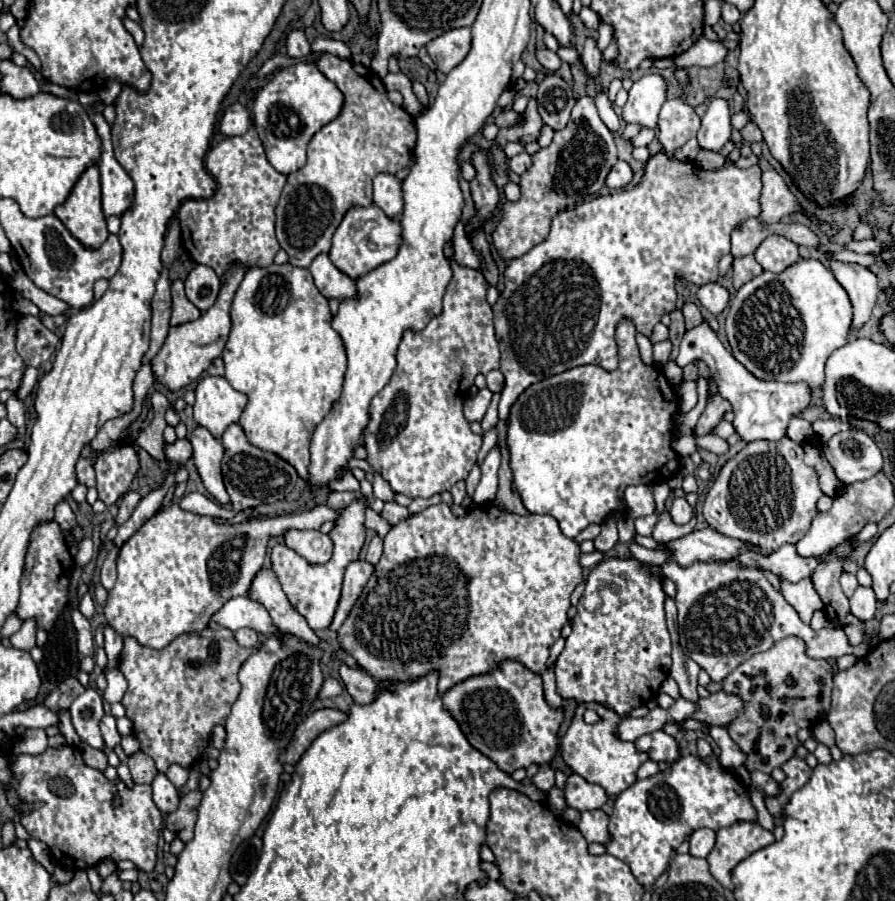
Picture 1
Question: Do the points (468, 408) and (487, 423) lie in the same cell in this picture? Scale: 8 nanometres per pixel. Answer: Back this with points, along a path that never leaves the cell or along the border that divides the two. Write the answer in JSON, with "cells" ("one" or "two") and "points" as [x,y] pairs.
{"cells":"two","points":[[481,422],[483,420],[483,417],[486,415],[487,409],[489,408],[489,403],[492,399],[492,393]]}

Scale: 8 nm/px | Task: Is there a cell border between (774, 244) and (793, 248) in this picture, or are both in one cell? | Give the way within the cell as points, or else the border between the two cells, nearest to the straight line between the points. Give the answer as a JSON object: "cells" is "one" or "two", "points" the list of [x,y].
{"cells":"one","points":[[784,248]]}

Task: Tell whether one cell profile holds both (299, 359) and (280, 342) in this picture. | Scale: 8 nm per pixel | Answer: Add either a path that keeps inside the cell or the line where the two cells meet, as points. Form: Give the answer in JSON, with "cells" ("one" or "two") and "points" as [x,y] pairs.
{"cells":"one","points":[[289,352]]}

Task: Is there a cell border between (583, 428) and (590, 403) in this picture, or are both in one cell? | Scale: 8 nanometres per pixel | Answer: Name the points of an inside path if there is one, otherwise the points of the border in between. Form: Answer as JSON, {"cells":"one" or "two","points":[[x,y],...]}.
{"cells":"one","points":[[584,417]]}

